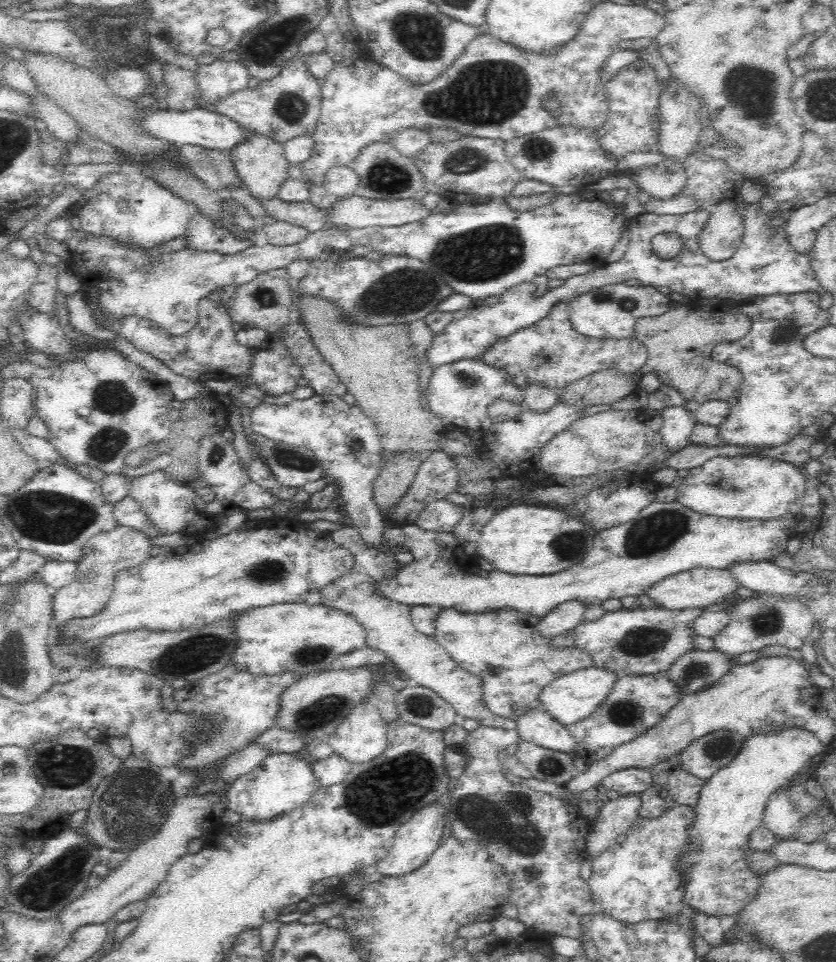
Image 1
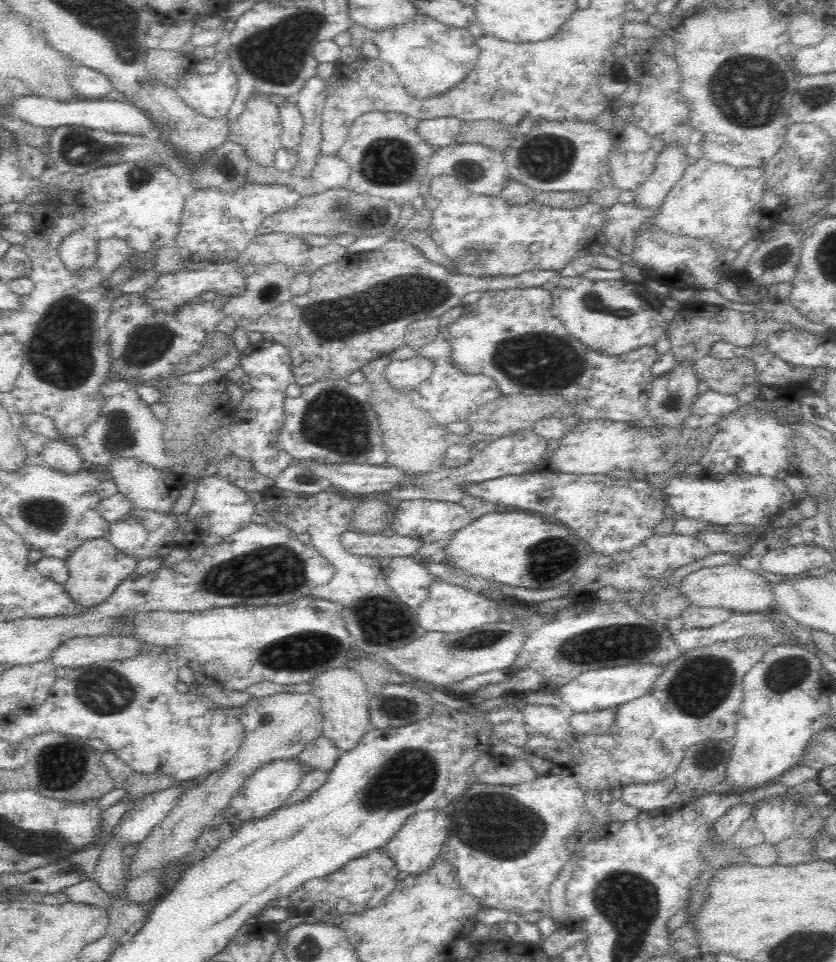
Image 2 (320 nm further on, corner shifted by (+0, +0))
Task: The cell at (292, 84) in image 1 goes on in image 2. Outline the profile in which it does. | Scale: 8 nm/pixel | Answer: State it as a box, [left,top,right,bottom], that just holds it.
[278,98,303,151]

